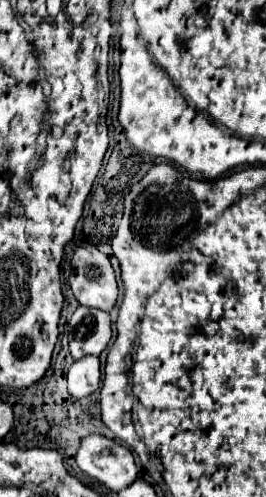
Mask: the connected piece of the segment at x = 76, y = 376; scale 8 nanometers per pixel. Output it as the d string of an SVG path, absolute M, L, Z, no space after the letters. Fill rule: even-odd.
M85 355L77 361L73 361L73 365L69 367L69 373L67 373L69 393L75 399L87 397L87 395L91 395L93 391L99 389L99 379L101 379L99 357Z

